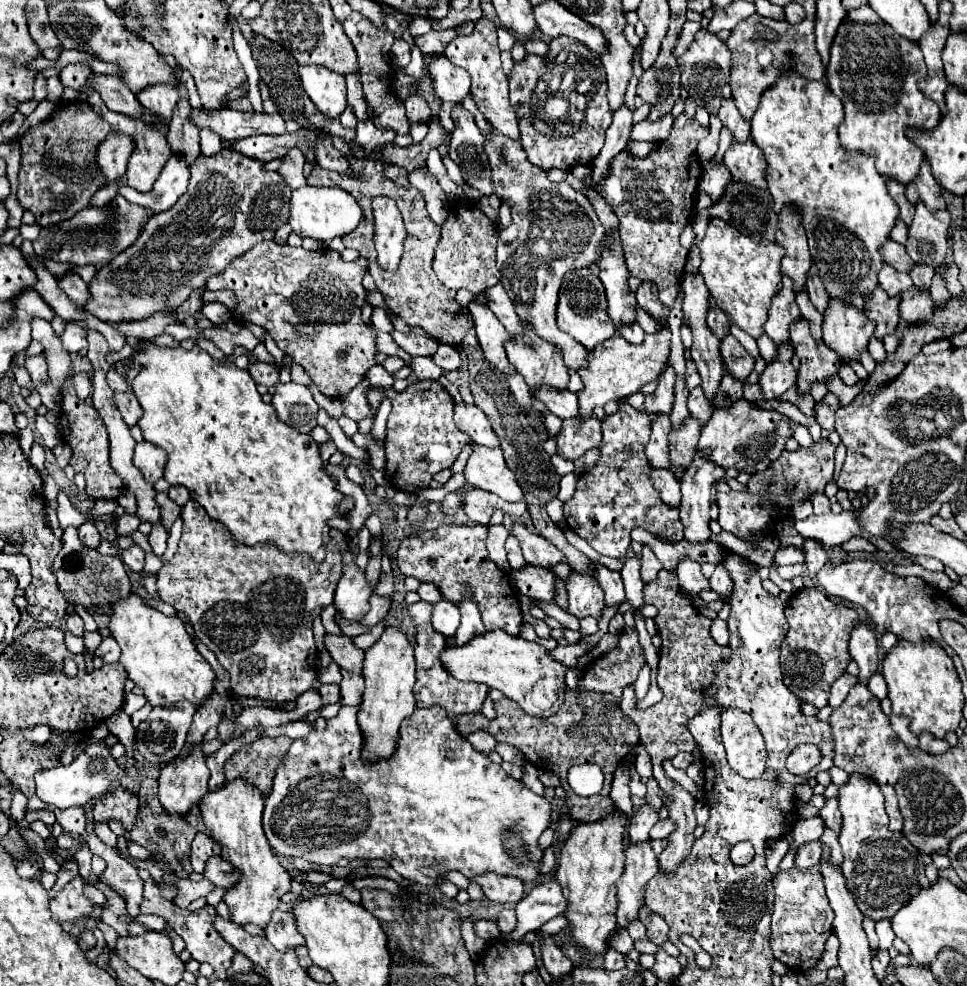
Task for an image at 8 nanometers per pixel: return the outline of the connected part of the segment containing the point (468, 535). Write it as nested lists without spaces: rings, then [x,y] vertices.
[[[441,525],[435,531],[421,531],[405,537],[397,549],[397,563],[401,573],[425,583],[435,583],[443,597],[451,603],[473,597],[479,605],[487,631],[503,629],[509,635],[519,635],[521,611],[517,593],[513,591],[507,573],[489,559],[485,539],[487,527],[483,525]]]

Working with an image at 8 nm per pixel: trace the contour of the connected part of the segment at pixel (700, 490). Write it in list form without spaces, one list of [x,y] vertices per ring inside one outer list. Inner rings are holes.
[[[695,453],[689,471],[685,471],[681,479],[681,521],[685,525],[687,541],[707,541],[711,535],[709,529],[709,499],[711,485],[715,479],[725,477],[725,469],[709,463],[709,459],[701,459]]]

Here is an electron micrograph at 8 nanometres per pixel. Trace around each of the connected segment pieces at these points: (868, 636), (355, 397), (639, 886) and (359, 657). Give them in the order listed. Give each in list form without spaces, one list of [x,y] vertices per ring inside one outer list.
[[[859,619],[853,633],[849,633],[849,653],[853,661],[859,665],[859,681],[867,683],[867,679],[877,671],[877,635],[869,621]]]
[[[363,379],[357,387],[353,387],[343,399],[343,409],[345,409],[345,415],[355,419],[355,421],[361,421],[365,417],[369,417],[369,403],[367,403],[367,387],[371,383],[367,379]]]
[[[649,841],[645,843],[629,843],[625,851],[625,873],[619,879],[619,909],[617,923],[619,927],[627,927],[631,919],[637,919],[639,907],[643,905],[645,883],[657,875],[657,855],[653,853]]]
[[[325,635],[323,637],[323,645],[325,649],[331,653],[331,657],[335,659],[335,663],[347,671],[353,673],[361,673],[361,663],[363,663],[363,655],[365,651],[357,649],[351,643],[351,637],[345,635]]]

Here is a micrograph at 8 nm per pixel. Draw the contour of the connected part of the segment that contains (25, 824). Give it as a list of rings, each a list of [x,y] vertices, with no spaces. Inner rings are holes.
[[[29,811],[29,813],[25,813],[23,821],[19,823],[19,829],[29,829],[29,825],[33,821],[43,821],[45,825],[53,825],[55,823],[55,815],[51,811]]]

